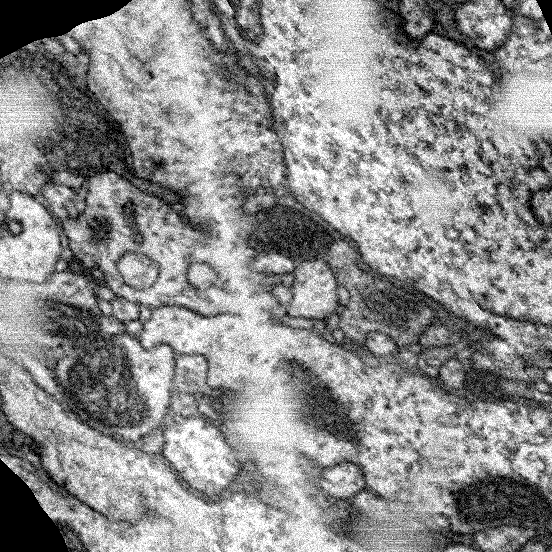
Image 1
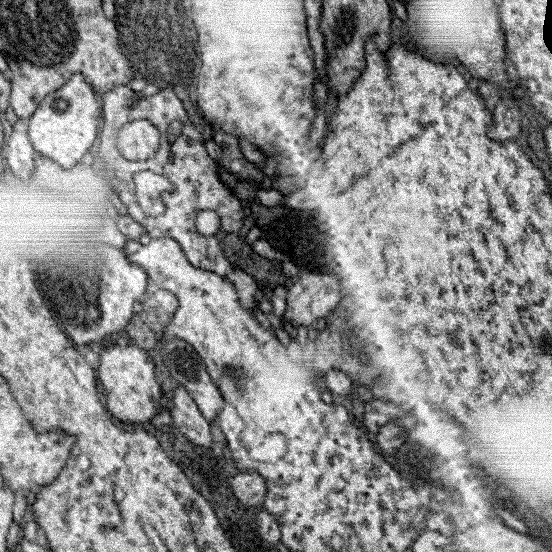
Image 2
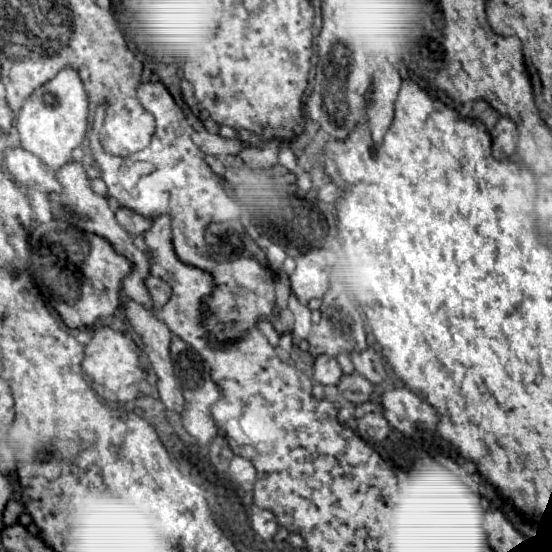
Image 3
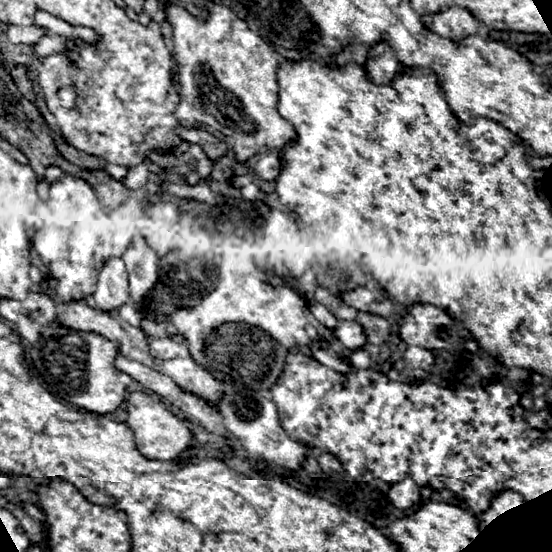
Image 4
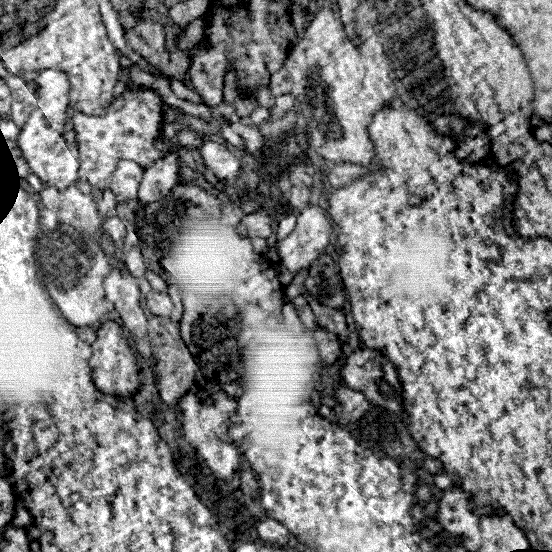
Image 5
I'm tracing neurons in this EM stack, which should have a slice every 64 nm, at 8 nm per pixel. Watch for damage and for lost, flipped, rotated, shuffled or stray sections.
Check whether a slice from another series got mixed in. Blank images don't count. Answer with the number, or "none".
none

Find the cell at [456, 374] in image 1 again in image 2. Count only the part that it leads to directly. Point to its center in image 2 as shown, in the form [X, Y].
[390, 438]

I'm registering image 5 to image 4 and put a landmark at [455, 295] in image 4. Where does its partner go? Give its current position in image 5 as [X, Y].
[417, 368]

